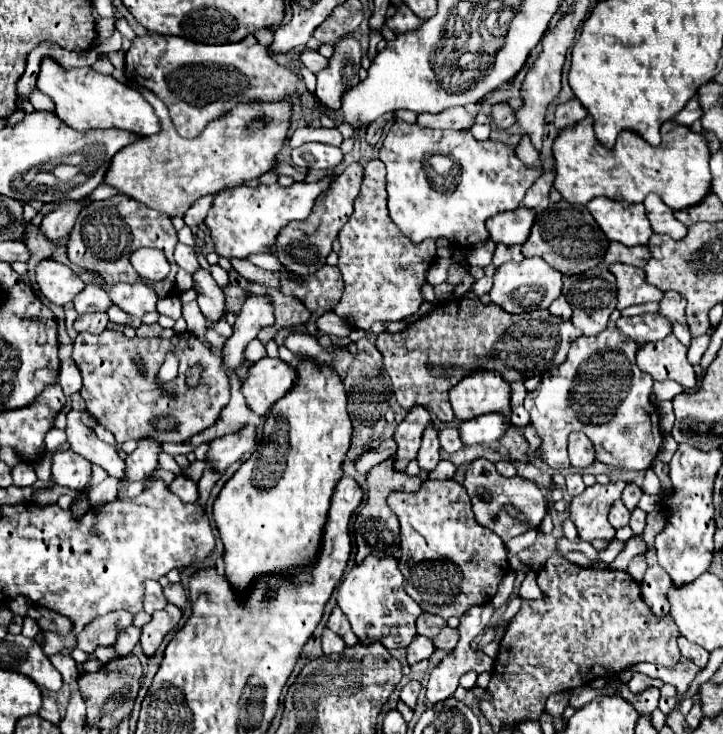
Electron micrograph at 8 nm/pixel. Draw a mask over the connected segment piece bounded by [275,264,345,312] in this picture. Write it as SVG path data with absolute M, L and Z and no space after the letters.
M323 266L315 274L301 276L301 282L293 280L295 274L275 272L281 284L281 292L287 296L293 296L301 300L311 312L319 310L333 310L333 306L341 300L345 282L341 278L341 272L337 266Z

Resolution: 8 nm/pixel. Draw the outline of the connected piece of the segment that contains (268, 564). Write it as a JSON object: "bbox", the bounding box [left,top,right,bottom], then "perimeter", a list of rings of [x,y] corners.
{"bbox":[213,358,351,590],"perimeter":[[[303,358],[299,360],[297,364],[297,384],[295,388],[291,388],[281,400],[277,400],[265,420],[265,426],[263,426],[263,436],[261,436],[261,442],[257,446],[257,450],[251,454],[251,458],[247,462],[241,464],[241,468],[231,476],[231,480],[225,482],[225,486],[221,488],[215,504],[213,504],[213,518],[215,518],[215,524],[219,528],[219,534],[221,534],[221,540],[225,544],[225,574],[227,574],[227,580],[231,580],[233,586],[237,586],[237,590],[245,590],[249,588],[249,584],[257,578],[257,576],[263,576],[263,574],[285,574],[287,570],[295,568],[295,566],[305,566],[309,562],[313,562],[313,556],[317,556],[317,548],[319,548],[319,540],[321,540],[321,528],[325,524],[325,516],[327,516],[327,510],[329,510],[329,498],[333,494],[333,488],[337,484],[337,480],[341,478],[341,464],[343,464],[343,458],[345,458],[345,452],[349,448],[349,442],[351,442],[351,420],[349,420],[349,414],[347,414],[347,396],[345,396],[345,388],[343,388],[343,380],[341,376],[331,368],[331,366],[319,366],[317,362],[313,362],[311,358]]]}

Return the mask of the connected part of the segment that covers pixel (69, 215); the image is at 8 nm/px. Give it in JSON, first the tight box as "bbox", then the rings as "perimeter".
{"bbox":[41,204,85,244],"perimeter":[[[85,204],[61,206],[61,208],[53,210],[49,216],[45,216],[43,222],[41,222],[41,232],[43,232],[43,236],[45,236],[49,242],[57,244],[63,236],[67,236],[67,234],[71,232],[71,228],[73,228],[73,224],[75,224],[75,220],[77,220],[77,214],[81,212],[83,206],[85,206]]]}

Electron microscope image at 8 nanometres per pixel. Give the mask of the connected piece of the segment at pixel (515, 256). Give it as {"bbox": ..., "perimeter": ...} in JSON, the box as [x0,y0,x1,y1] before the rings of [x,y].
{"bbox":[493,244,523,266],"perimeter":[[[499,244],[495,248],[495,254],[493,254],[493,266],[501,266],[505,262],[521,262],[523,260],[523,254],[521,254],[521,248],[519,246],[503,246]]]}

